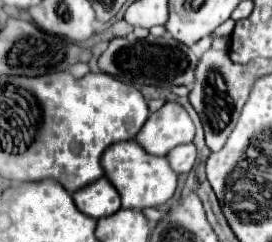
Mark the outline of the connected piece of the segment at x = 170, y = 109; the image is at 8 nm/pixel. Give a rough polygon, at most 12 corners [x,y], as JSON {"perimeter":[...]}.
{"perimeter":[[179,103],[149,115],[135,141],[151,155],[191,143],[195,127]]}

